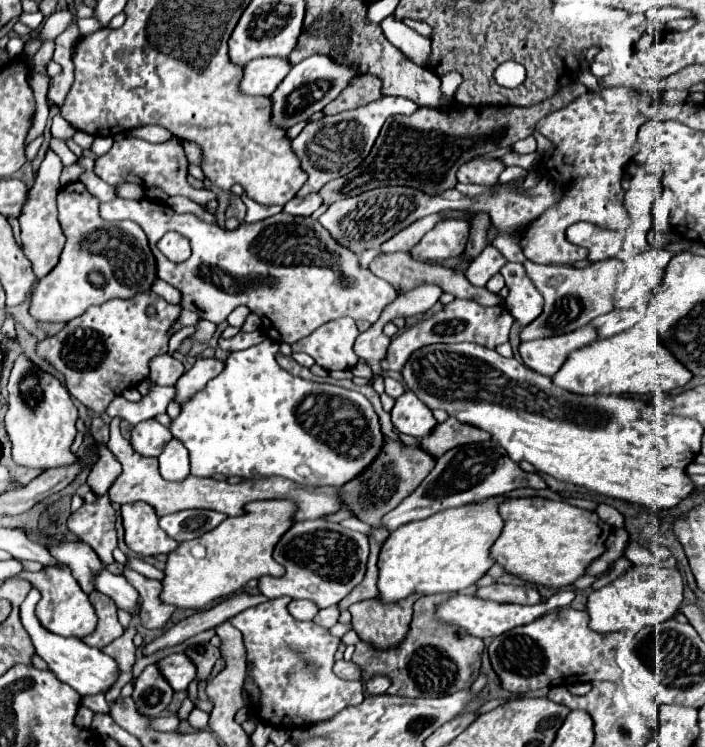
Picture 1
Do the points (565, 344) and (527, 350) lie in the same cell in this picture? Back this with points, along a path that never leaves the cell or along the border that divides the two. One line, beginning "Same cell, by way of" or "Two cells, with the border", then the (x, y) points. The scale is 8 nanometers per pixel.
Same cell, by way of (545, 352)

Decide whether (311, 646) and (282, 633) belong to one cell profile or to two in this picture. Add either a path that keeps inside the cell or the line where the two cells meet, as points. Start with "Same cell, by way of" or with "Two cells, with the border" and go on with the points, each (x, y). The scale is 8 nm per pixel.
Same cell, by way of (305, 638), (289, 626)

